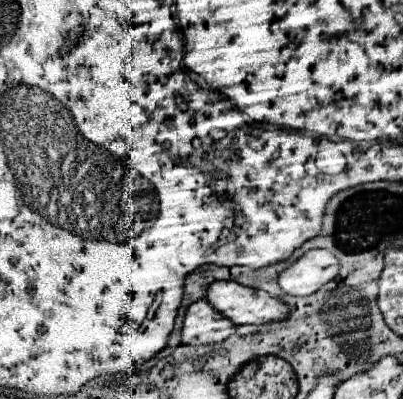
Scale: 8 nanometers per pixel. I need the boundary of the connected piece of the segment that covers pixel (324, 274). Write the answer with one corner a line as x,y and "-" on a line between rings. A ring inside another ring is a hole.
310,249
278,275
278,285
288,295
310,295
338,277
338,259
330,251

